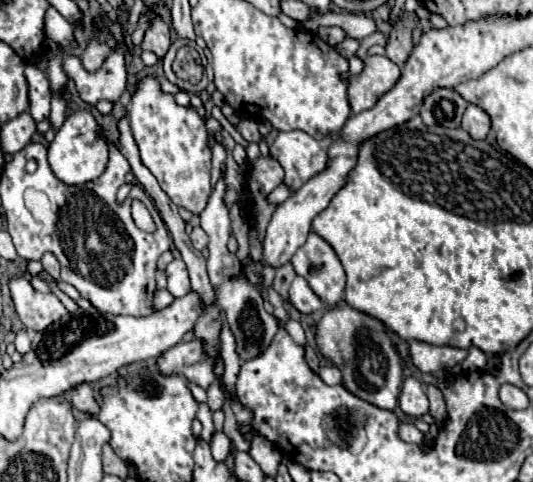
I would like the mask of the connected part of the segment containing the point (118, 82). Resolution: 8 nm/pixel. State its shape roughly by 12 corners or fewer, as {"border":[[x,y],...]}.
{"border":[[121,47],[97,73],[87,73],[69,53],[65,73],[79,97],[93,107],[103,99],[117,101],[125,91]]}

